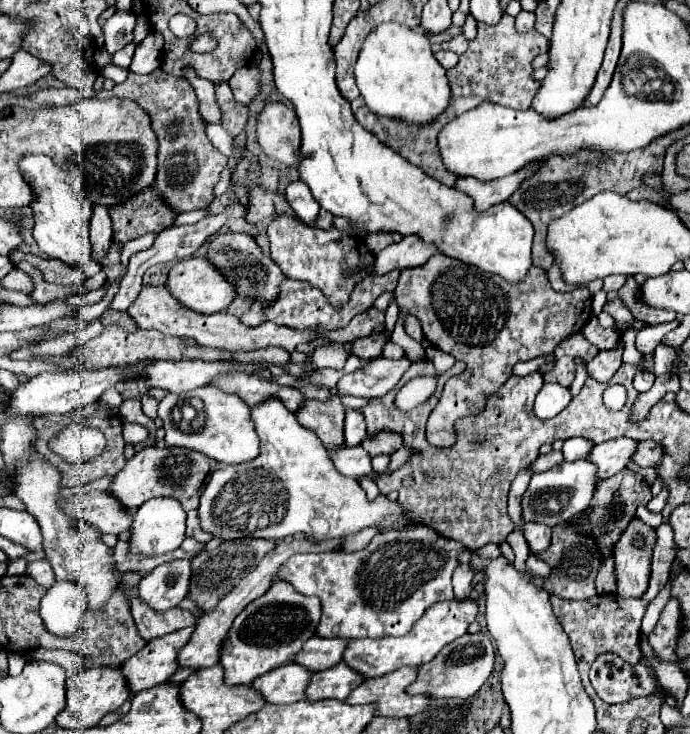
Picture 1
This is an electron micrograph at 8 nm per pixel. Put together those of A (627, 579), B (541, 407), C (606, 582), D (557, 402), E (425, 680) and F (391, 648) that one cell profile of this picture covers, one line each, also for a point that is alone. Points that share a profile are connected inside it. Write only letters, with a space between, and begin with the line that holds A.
A
B D
C
E
F

